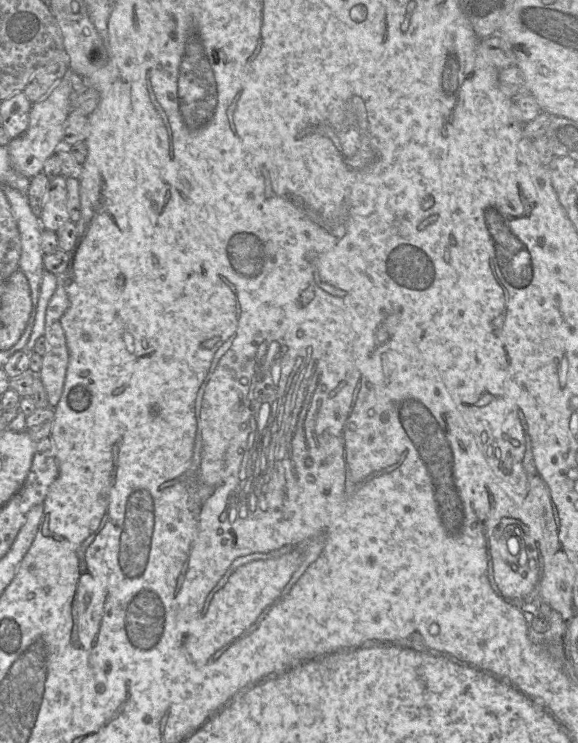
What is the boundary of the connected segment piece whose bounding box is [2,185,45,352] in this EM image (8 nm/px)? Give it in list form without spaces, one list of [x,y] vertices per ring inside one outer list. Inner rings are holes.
[[[2,185],[2,189],[8,199],[20,232],[22,251],[19,269],[28,279],[31,290],[32,309],[30,317],[21,338],[10,348],[18,352],[26,346],[35,325],[40,287],[45,271],[44,254],[41,250],[42,225],[40,219],[33,214],[30,208],[27,194],[7,185]]]

